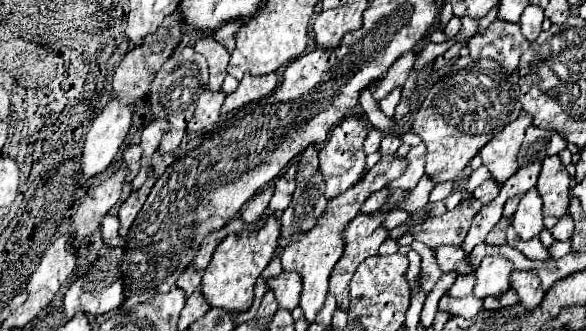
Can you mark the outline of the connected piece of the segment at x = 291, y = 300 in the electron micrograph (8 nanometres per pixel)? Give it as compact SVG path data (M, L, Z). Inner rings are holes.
M281 273L267 281L267 285L275 291L279 307L293 311L301 299L301 277L297 273Z

